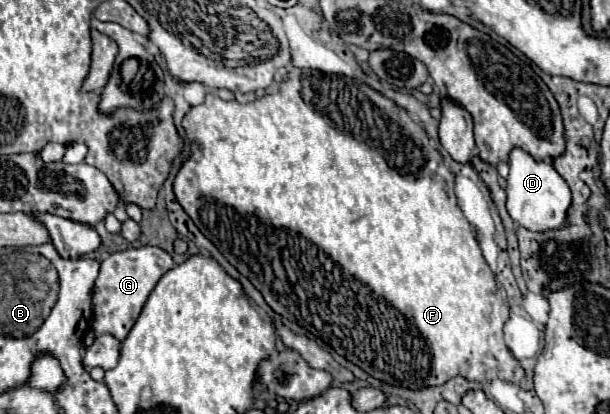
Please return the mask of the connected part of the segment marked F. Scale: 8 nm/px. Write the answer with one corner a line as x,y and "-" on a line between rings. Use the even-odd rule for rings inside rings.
293,69
293,71
287,75
287,79
285,79
285,83
281,85
281,91
279,91
277,95
263,95
263,97
255,99
253,103
247,103
247,105
239,105
237,101
223,101
223,99
219,99
217,95
207,95
207,97
205,97
205,103
203,103
203,105
197,105
197,107
191,107
191,111
189,111
189,113
185,115
185,119
183,119
185,133
187,133
187,137
191,139
191,157
183,163
183,167
181,167
181,171
177,173
175,183
173,183
177,201
181,203
181,207
185,209
185,213
193,219
193,223
201,229
201,233
215,243
215,247
223,253
223,257
225,257
233,267
237,267
237,271
239,271
241,275
245,275
245,277
263,293
267,305
269,305
275,313
279,313
281,317
297,323
299,327
307,329
309,333
313,333
317,339
321,339
323,343
327,343
329,347
333,347
341,357
345,357
345,359
351,361
353,365
361,367
361,369
363,369
365,373
369,373
371,377
375,377
375,379
379,379
379,381
385,381
385,383
389,383
389,385
405,387
405,389
437,387
437,385
443,385
443,383
447,383
449,379
459,377
459,375
465,377
467,381
475,381
475,383
481,383
481,381
491,383
493,379
501,379
501,381
509,381
509,383
513,383
513,385
519,385
519,383
525,379
525,371
523,371
523,367
519,365
519,361
509,353
507,345
503,343
503,327
505,327
507,319
509,319
509,307
507,307
507,303
505,303
505,299
503,299
501,289
499,289
497,283
495,283
495,277
493,277
489,265
487,265
485,259
481,257
481,249
479,249
479,245
477,245
477,241
475,241
475,235
473,235
471,225
465,223
465,217
463,217
463,213
461,213
461,209
459,209
459,203
457,203
457,197
455,197
455,191
453,191
453,189
455,189
455,175
443,165
443,157
439,155
437,149
433,149
433,147
429,145
427,133
421,129
419,123
415,123
415,121
407,115
407,111
405,111
403,107
395,105
391,99
375,93
371,87
359,83
357,79
353,81
353,79
355,79
353,75
335,77
335,75
325,75
325,73
321,73
321,71
311,71
311,69
-
341,81
353,81
353,85
349,83
349,87
345,89
345,93
349,93
349,91
353,93
353,115
345,115
345,113
341,111
341,109
343,109
341,105
345,105
345,103
341,103
339,97
337,97
-
327,115
345,115
345,123
339,127
339,125
333,123
333,119
327,117

